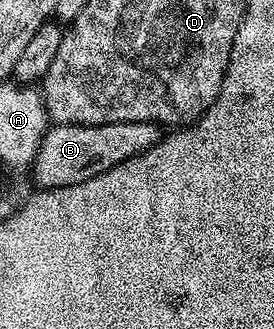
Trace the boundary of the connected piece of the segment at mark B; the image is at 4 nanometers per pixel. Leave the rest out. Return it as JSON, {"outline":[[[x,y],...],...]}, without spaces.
{"outline":[[[110,122],[109,124],[57,124],[45,132],[32,167],[35,183],[41,189],[74,186],[94,178],[118,162],[126,162],[155,147],[162,139],[162,128],[150,122]]]}

